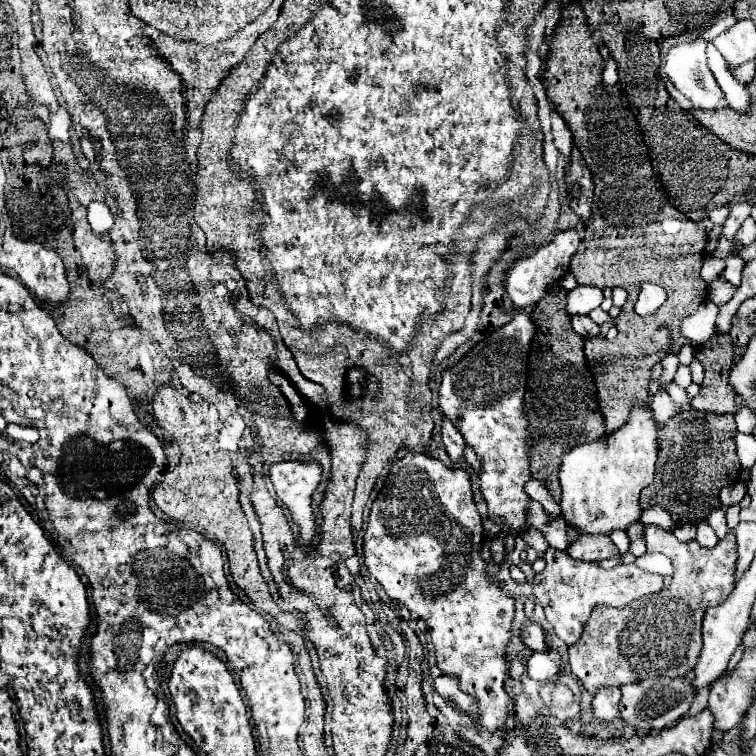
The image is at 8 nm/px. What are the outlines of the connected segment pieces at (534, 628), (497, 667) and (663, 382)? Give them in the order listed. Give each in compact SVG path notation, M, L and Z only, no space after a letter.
M528 625L522 633L524 643L532 649L532 651L540 651L540 649L548 649L546 637L544 637L544 629L540 625Z
M406 453L402 459L396 459L390 467L390 473L384 479L384 487L378 493L370 509L368 529L364 533L364 565L370 575L382 583L388 597L406 605L412 613L426 621L428 633L436 651L436 665L442 675L458 679L458 685L464 693L476 697L478 719L470 713L460 711L452 699L446 699L446 705L460 715L460 729L474 729L478 733L500 733L514 715L510 711L512 697L506 691L506 647L512 639L514 623L514 603L516 599L502 589L502 583L486 575L488 563L482 559L482 539L484 527L478 515L470 475L464 469L450 469L440 459L424 453Z
M668 355L664 361L662 361L662 375L660 375L660 391L666 391L666 385L670 383L670 379L674 377L676 373L676 357L674 355Z

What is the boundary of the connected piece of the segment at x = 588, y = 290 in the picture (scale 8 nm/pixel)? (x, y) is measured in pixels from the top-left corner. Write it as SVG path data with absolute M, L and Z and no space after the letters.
M580 285L568 293L566 311L568 311L568 315L588 315L592 309L600 307L602 299L604 299L602 289Z

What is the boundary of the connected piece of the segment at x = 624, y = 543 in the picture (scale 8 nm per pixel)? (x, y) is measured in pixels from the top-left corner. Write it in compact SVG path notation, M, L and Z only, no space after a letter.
M614 529L614 531L610 533L610 539L614 541L614 545L618 547L618 551L620 551L620 553L626 553L626 551L628 551L628 537L626 537L626 533L624 533L624 531Z

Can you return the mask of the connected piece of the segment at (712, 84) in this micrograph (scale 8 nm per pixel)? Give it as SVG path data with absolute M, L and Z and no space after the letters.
M678 43L664 57L662 69L672 85L686 95L694 107L718 109L724 103L724 93L706 63L704 49L704 43Z

